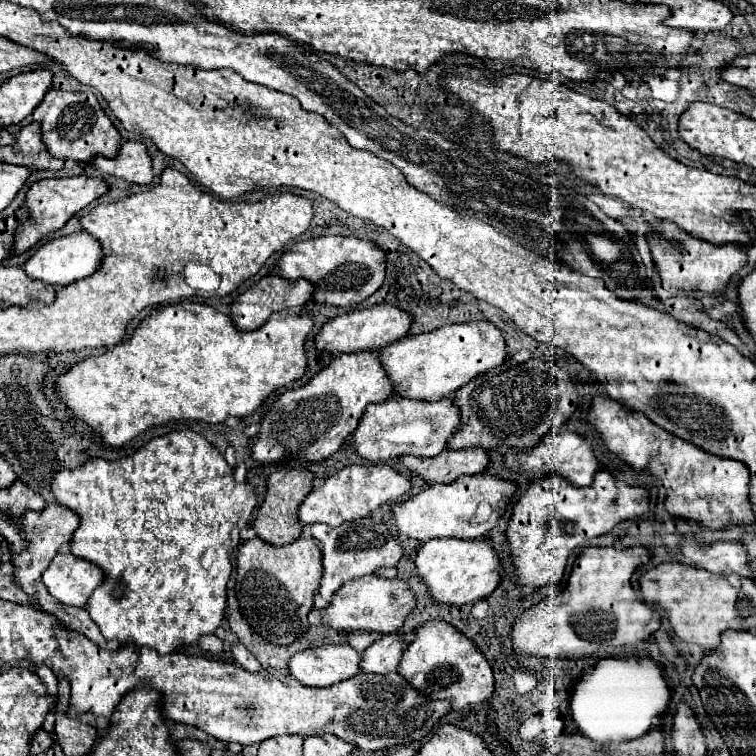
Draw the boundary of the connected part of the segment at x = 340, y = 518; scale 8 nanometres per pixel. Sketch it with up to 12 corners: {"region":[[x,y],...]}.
{"region":[[351,465],[317,483],[299,523],[339,527],[411,489],[389,465]]}

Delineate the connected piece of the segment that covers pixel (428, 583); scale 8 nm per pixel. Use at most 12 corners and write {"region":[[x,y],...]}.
{"region":[[431,539],[415,565],[435,603],[485,599],[501,579],[487,541]]}

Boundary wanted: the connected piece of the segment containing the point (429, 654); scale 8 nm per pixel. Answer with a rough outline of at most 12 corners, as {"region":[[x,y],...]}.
{"region":[[445,621],[415,629],[397,673],[453,711],[493,695],[483,653]]}

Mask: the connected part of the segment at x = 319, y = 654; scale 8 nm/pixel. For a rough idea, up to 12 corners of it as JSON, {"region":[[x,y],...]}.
{"region":[[349,645],[295,653],[287,671],[307,687],[329,687],[359,671]]}

